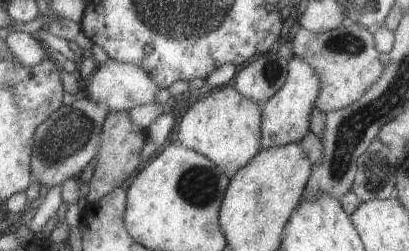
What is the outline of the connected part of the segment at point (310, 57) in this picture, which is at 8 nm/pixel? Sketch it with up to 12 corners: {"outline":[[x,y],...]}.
{"outline":[[346,21],[300,26],[293,56],[311,66],[325,114],[355,102],[382,75],[373,35]]}

